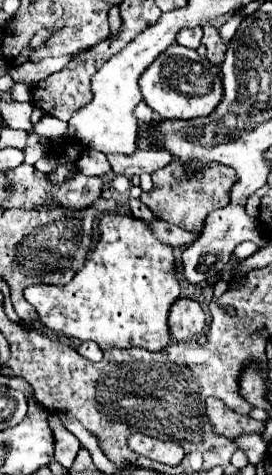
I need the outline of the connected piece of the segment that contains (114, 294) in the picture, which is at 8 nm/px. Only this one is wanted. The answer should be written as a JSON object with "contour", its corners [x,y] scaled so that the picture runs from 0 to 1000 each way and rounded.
{"contour":[[[393,448],[371,457],[357,478],[364,507],[349,524],[320,537],[313,558],[276,575],[276,583],[239,600],[107,600],[92,604],[92,629],[129,646],[143,676],[217,701],[283,709],[298,718],[349,718],[371,739],[393,735],[474,735],[526,731],[540,739],[577,739],[621,726],[614,659],[621,642],[665,621],[665,600],[643,571],[636,520],[585,512],[548,486],[540,469],[482,461],[438,448]]]}

